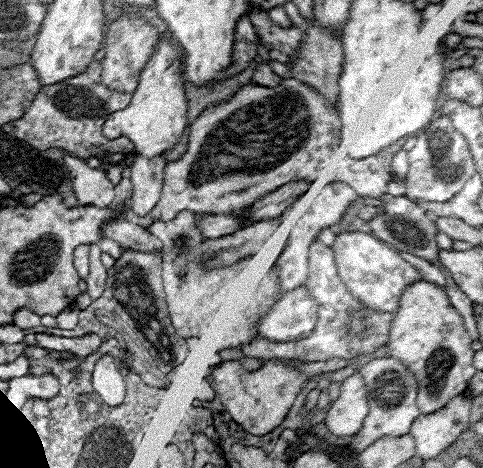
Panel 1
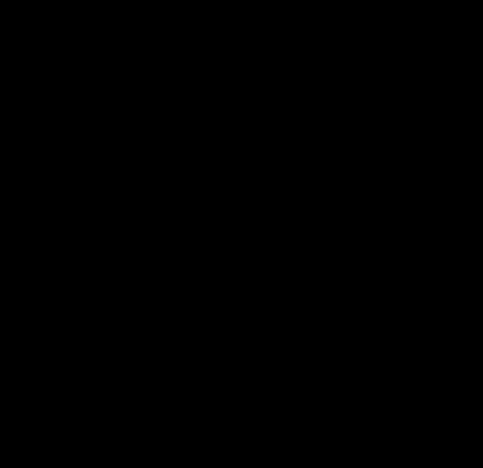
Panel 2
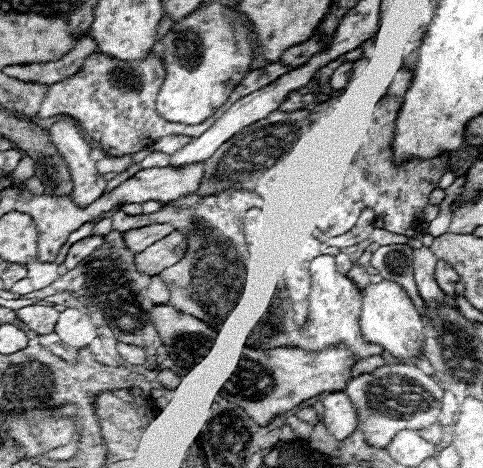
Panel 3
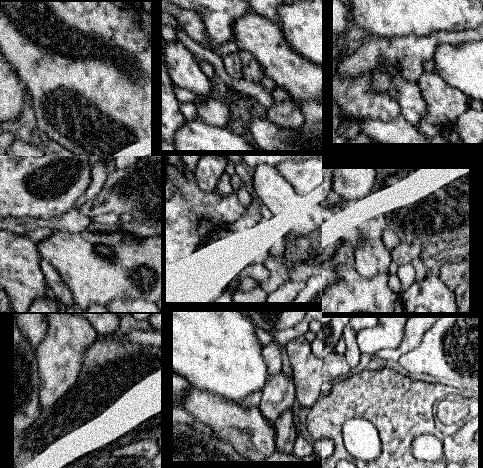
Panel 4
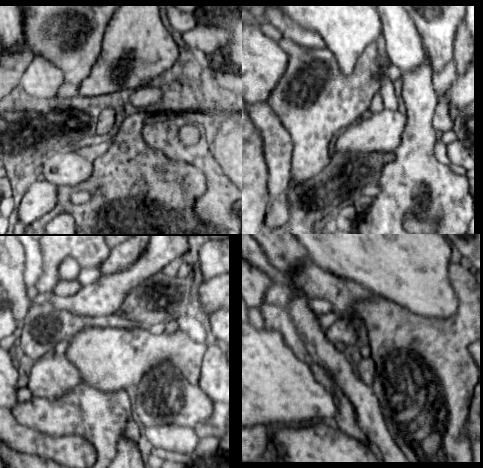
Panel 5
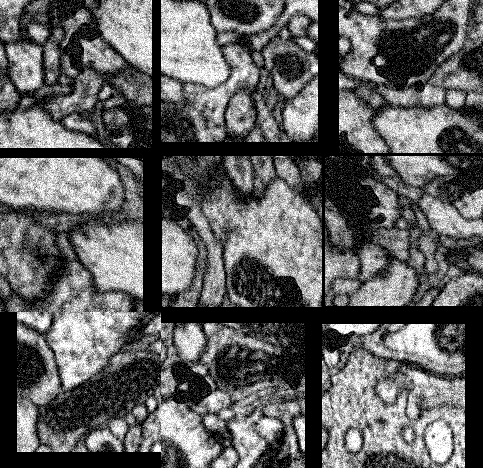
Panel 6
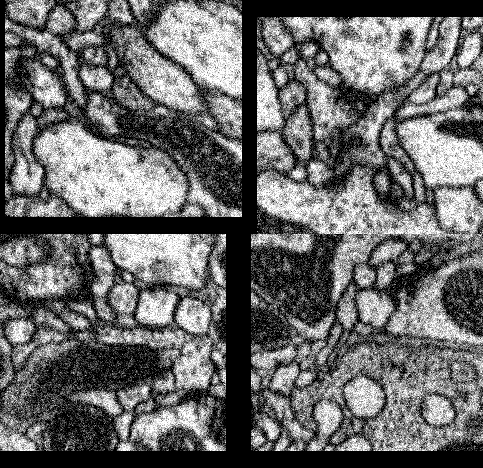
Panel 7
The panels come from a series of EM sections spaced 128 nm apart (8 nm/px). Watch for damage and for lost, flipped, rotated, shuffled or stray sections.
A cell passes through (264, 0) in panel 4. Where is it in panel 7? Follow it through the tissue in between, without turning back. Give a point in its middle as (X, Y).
(118, 9)

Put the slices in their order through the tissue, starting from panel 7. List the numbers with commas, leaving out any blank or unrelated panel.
7, 4, 6, 1, 5, 3

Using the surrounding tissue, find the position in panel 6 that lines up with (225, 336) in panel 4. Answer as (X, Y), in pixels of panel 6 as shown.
(202, 36)

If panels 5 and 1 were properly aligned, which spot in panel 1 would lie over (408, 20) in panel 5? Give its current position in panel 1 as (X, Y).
(178, 166)

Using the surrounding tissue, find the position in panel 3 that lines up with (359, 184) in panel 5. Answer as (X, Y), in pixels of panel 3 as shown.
(39, 160)

